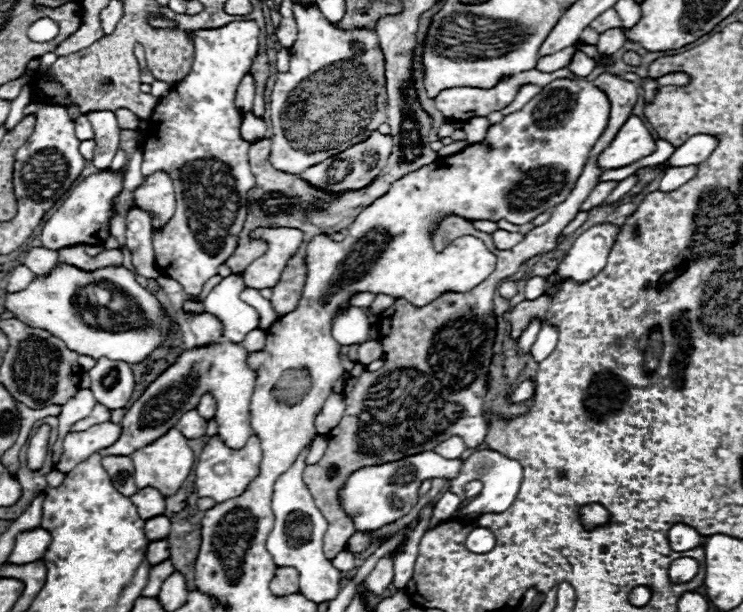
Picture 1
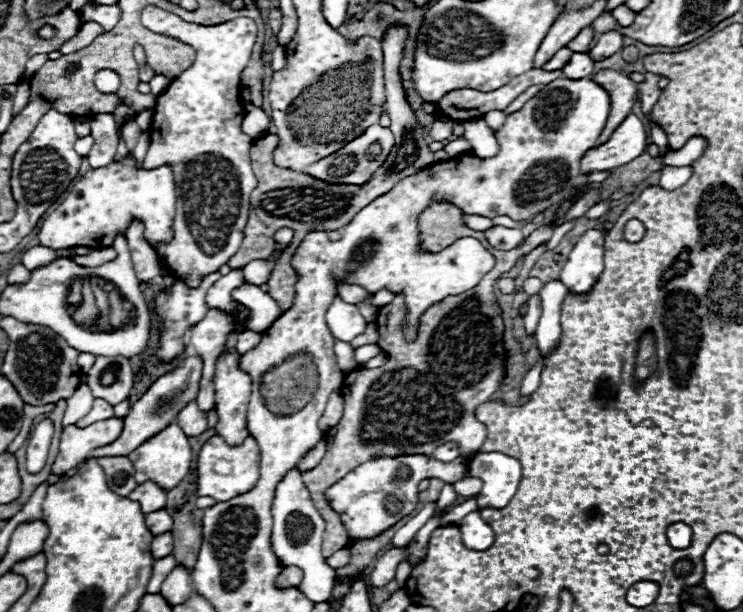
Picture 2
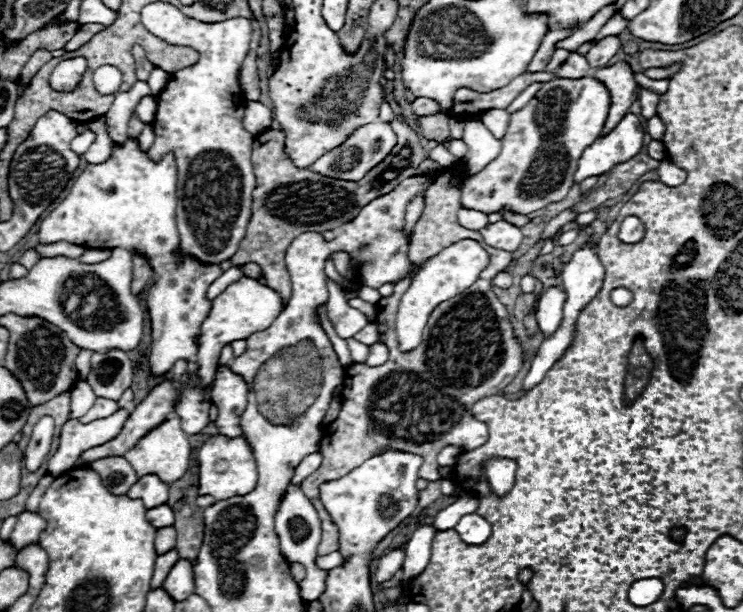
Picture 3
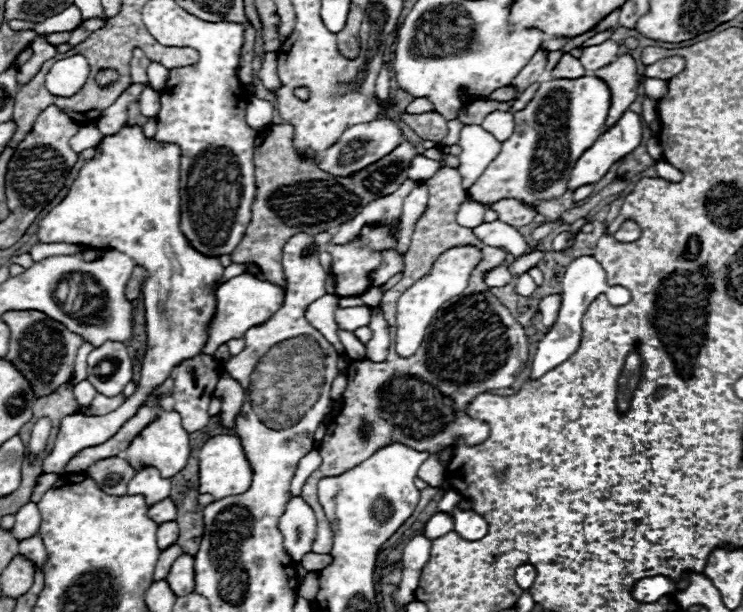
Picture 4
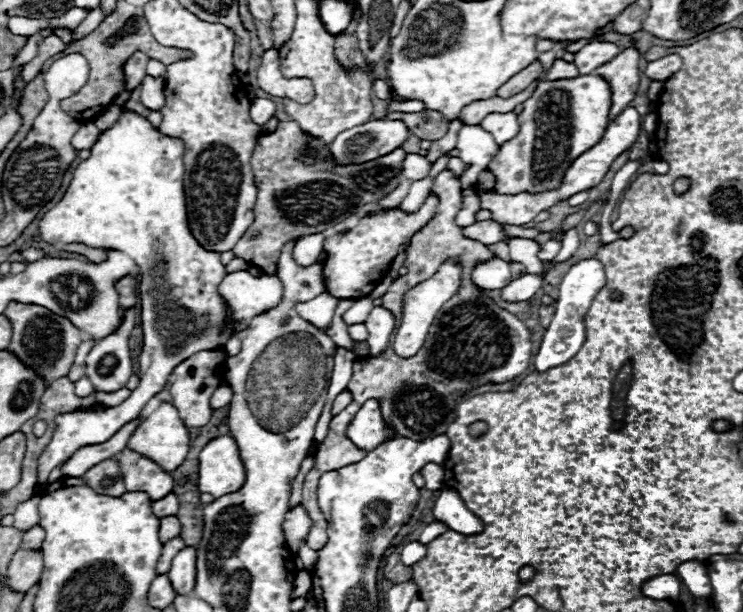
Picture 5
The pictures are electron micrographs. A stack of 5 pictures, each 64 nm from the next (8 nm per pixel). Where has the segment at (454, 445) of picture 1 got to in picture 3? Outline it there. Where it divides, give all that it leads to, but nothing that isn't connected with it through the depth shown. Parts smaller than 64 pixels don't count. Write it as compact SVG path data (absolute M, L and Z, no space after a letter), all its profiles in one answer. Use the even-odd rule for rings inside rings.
M446 446L446 448L442 448L442 452L438 454L438 464L440 466L452 466L454 462L456 462L456 458L458 458L458 448L454 448L454 446Z

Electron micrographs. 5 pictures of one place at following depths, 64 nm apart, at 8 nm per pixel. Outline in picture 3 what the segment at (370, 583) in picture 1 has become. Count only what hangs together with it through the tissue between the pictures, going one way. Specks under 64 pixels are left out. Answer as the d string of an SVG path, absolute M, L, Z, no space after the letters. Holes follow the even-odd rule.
M392 550L390 554L382 556L378 560L378 566L376 566L376 572L374 572L374 578L376 582L386 582L390 580L404 564L404 558L406 558L406 552L404 550Z

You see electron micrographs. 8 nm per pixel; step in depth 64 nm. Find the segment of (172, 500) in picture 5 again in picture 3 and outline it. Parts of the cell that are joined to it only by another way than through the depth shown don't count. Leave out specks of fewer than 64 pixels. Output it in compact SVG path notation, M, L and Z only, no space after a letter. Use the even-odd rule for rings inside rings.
M162 504L162 506L146 512L146 520L150 520L150 524L154 524L154 528L166 528L166 526L174 524L174 512L170 510L168 504Z

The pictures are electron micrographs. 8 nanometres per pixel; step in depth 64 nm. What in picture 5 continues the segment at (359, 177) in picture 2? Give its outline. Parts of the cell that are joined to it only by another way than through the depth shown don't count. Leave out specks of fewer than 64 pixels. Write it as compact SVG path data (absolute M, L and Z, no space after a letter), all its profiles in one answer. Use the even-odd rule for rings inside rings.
M370 120L342 132L330 152L338 164L362 164L376 160L400 148L408 138L408 128L402 120Z

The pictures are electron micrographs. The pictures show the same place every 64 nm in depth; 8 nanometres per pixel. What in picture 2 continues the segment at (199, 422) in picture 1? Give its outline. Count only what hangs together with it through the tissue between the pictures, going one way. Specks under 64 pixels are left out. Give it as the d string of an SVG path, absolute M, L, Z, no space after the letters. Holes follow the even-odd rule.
M190 402L176 418L178 426L182 428L182 432L190 438L190 436L200 436L202 432L206 432L206 412L200 412L196 402Z

